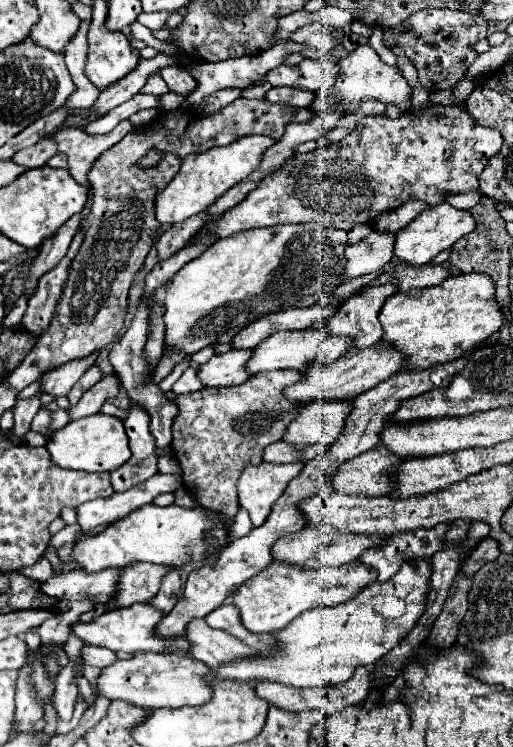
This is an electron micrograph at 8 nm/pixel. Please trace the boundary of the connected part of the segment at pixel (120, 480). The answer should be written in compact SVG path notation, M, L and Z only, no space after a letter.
M135 404L125 420L125 430L129 436L131 458L127 464L111 472L111 484L115 492L125 492L157 474L157 452L155 438L149 432L149 416Z

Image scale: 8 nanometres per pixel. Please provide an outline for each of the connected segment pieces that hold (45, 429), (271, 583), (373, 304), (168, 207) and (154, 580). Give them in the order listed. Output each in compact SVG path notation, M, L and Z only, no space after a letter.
M41 408L41 410L35 414L35 418L33 418L31 430L47 436L47 434L51 432L51 422L53 422L53 412L47 410L47 408Z
M271 564L265 572L259 572L247 584L241 584L233 602L239 608L241 622L249 632L275 632L285 628L295 616L305 610L313 610L319 606L337 606L349 602L357 592L377 580L377 572L371 568L363 568L363 564L345 564L339 568L319 568L315 572L305 572L303 568L291 568L287 564Z
M381 284L357 292L329 318L329 334L351 336L353 346L357 348L369 348L377 344L383 336L377 314L393 292L397 292L395 284Z
M245 136L243 140L237 140L235 144L221 146L221 148L211 148L201 154L189 154L177 176L167 184L163 192L159 192L155 200L155 218L163 226L173 226L189 216L195 216L203 210L207 210L217 198L221 198L231 186L247 178L253 170L259 168L261 158L269 146L273 146L275 140L267 136Z
M139 562L123 568L113 600L119 608L131 606L135 602L149 602L159 592L165 574L171 570L171 566L159 566L149 562Z

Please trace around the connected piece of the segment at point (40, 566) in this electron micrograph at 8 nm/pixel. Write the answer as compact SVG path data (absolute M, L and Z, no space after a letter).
M43 556L43 558L39 558L33 566L21 568L19 572L21 572L21 574L25 574L25 576L29 576L29 578L33 578L33 580L37 580L37 582L49 580L49 578L53 576L53 568L51 568L51 564L49 564L49 560L47 560L45 556Z

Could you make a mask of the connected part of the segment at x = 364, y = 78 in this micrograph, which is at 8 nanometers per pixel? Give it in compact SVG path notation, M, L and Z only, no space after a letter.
M359 46L349 56L345 56L339 62L339 66L341 66L341 72L337 76L335 86L331 90L319 92L315 96L315 100L313 100L315 114L323 114L329 108L341 108L343 110L341 116L347 116L347 114L353 114L365 98L379 100L379 102L385 102L385 104L395 104L401 110L409 110L409 106L411 106L411 88L409 88L407 80L401 76L401 72L395 66L385 64L371 46Z

